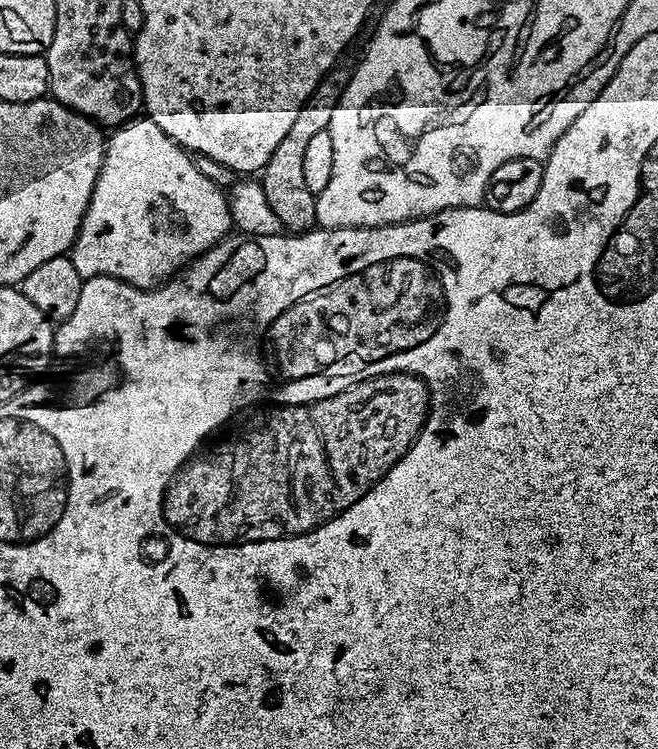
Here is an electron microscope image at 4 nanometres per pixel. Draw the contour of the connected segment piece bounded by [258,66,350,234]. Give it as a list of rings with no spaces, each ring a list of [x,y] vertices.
[[[337,66],[324,75],[315,92],[298,110],[298,118],[294,118],[294,126],[286,133],[286,138],[278,142],[274,154],[270,154],[270,162],[262,169],[258,182],[264,188],[266,202],[270,210],[274,210],[277,225],[285,233],[299,234],[317,227],[316,223],[316,193],[306,190],[306,178],[302,167],[302,157],[306,154],[308,144],[314,134],[329,131],[328,123],[332,117],[334,106],[340,100],[340,93],[348,85],[350,72],[346,67]]]

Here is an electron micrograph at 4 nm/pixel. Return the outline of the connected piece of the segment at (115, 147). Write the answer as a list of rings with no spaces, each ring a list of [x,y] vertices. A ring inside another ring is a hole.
[[[133,118],[107,137],[104,161],[90,194],[82,226],[70,249],[74,270],[78,270],[81,278],[109,276],[125,280],[136,288],[155,288],[171,280],[197,256],[233,231],[225,189],[220,189],[210,177],[204,176],[203,170],[191,159],[195,160],[147,118]]]

